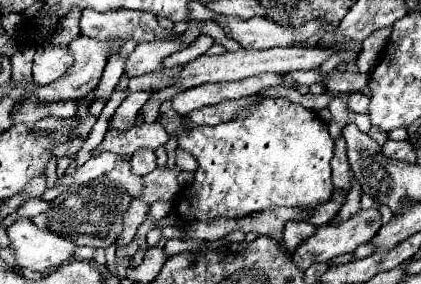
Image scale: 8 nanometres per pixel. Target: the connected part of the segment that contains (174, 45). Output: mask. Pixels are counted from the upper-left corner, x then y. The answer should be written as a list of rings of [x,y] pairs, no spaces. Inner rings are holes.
[[[191,20],[191,22],[187,22],[187,30],[173,40],[157,40],[157,42],[137,44],[135,52],[131,52],[125,62],[125,72],[129,76],[141,76],[141,74],[165,70],[163,60],[167,56],[171,56],[173,52],[183,50],[189,44],[193,44],[201,36],[201,32],[199,32],[201,26],[203,26],[203,22]]]

